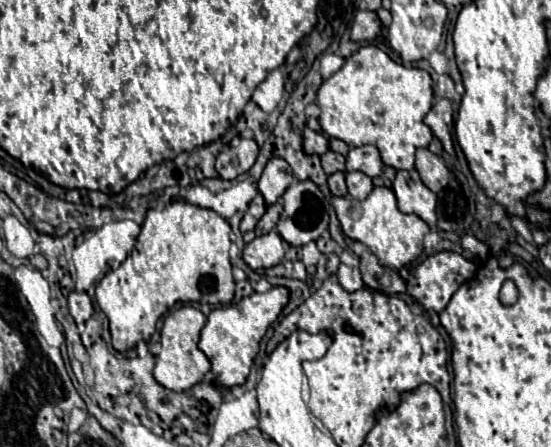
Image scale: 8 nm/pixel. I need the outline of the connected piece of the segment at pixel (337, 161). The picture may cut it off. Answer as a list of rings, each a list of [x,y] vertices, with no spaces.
[[[328,150],[326,154],[320,156],[320,160],[322,160],[322,168],[324,168],[324,172],[326,172],[328,176],[334,174],[334,172],[344,172],[344,162],[346,162],[346,158],[344,158],[342,154],[336,154],[336,152]]]

